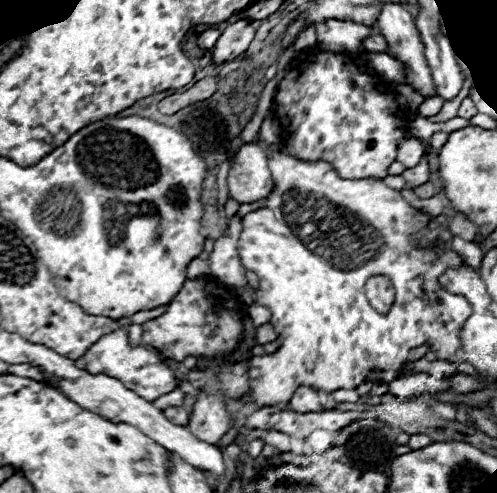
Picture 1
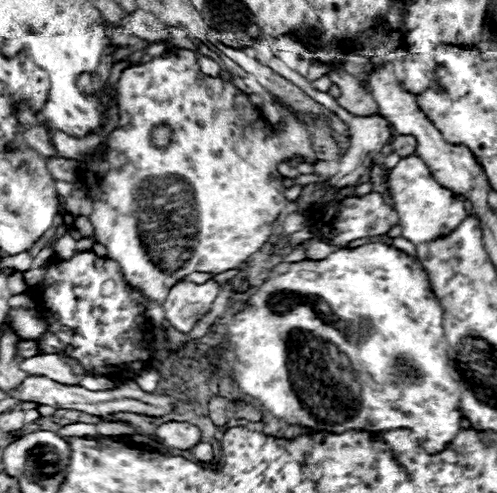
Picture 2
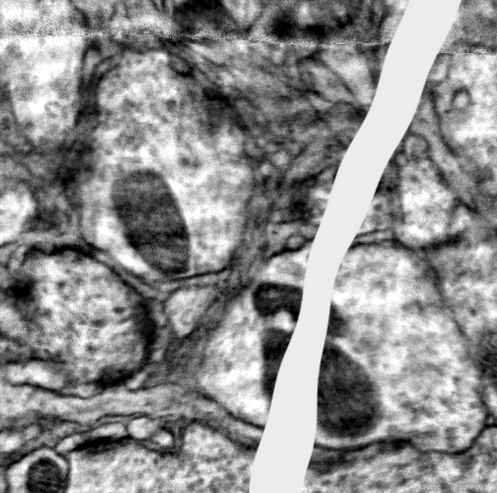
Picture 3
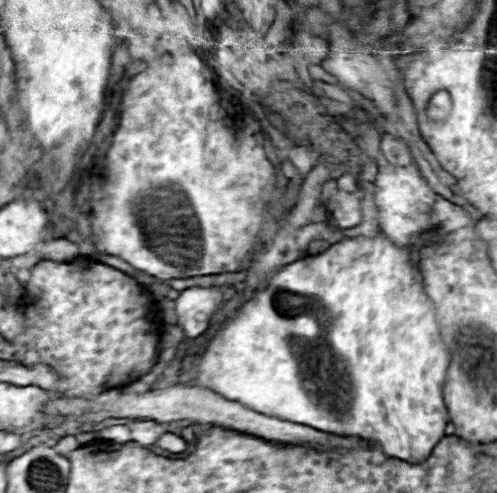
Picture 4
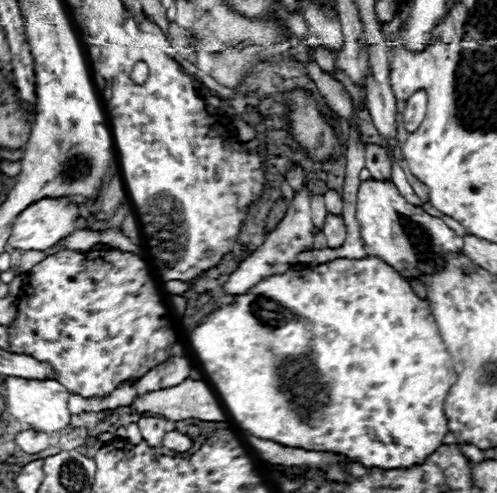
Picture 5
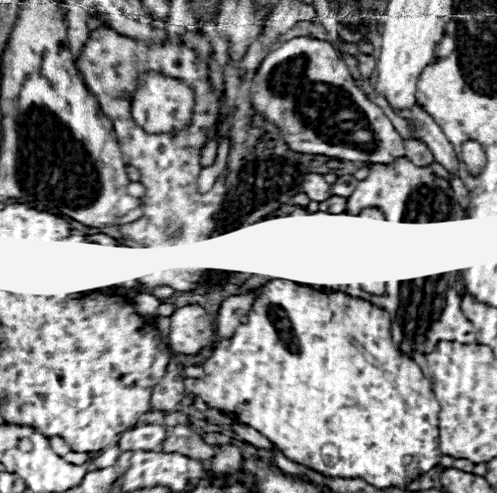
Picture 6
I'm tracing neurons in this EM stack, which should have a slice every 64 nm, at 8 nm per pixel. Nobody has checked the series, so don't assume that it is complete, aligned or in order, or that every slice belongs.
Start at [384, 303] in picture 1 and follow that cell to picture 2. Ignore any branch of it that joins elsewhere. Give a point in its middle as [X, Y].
[162, 137]

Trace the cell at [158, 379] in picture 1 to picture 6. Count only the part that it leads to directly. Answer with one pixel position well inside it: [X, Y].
[418, 286]

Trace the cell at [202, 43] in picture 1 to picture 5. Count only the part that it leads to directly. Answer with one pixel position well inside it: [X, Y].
[174, 441]

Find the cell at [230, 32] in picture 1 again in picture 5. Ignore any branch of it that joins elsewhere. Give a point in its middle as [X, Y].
[155, 431]

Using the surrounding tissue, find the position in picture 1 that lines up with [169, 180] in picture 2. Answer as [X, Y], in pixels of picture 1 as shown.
[355, 263]

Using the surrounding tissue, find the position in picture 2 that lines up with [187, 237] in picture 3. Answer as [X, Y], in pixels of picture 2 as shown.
[199, 239]

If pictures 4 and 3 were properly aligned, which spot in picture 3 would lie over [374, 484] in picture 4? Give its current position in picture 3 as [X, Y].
[402, 484]

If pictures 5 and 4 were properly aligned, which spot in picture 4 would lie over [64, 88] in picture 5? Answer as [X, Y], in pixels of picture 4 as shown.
[41, 94]

